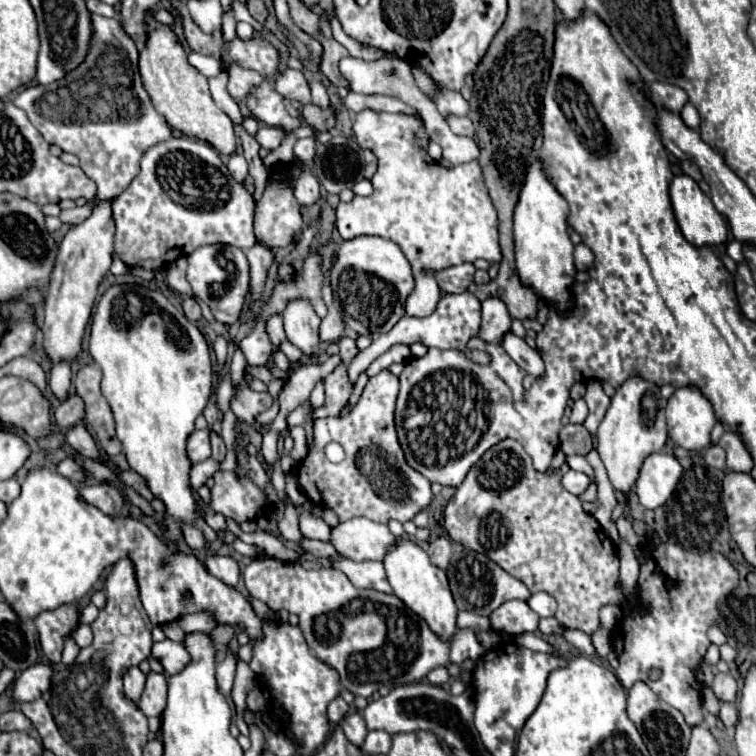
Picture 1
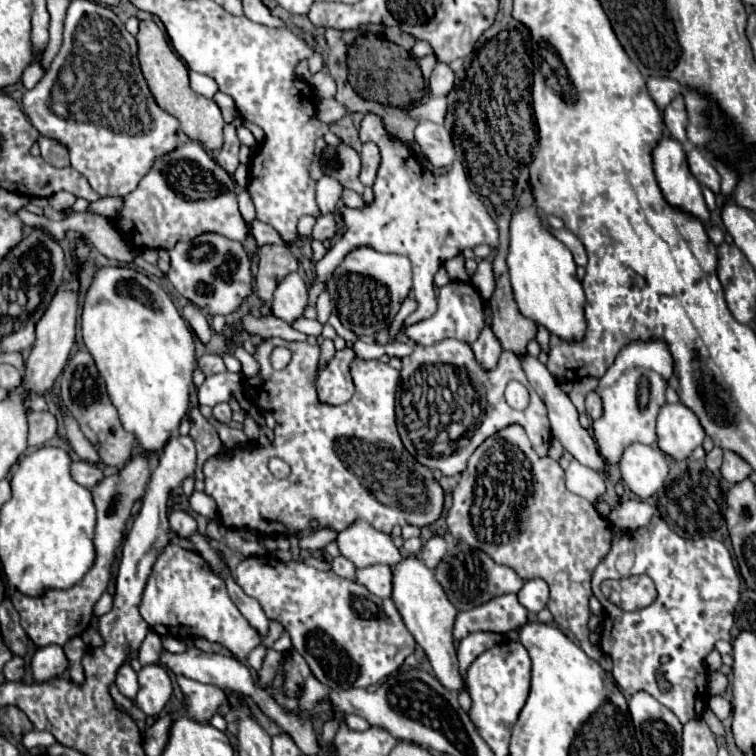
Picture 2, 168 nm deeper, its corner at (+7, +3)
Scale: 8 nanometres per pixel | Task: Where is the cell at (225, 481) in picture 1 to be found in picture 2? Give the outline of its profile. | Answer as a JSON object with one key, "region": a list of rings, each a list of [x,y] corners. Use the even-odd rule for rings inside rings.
{"region":[[[268,338],[262,346],[256,346],[254,358],[260,362],[260,376],[264,380],[262,386],[254,386],[246,380],[246,394],[254,404],[258,404],[262,410],[270,410],[276,418],[274,428],[274,442],[266,448],[254,446],[254,448],[242,448],[234,458],[230,460],[218,460],[208,458],[204,464],[204,480],[206,480],[206,494],[212,496],[218,504],[220,520],[226,528],[236,530],[256,530],[262,536],[278,536],[278,534],[292,534],[296,530],[304,530],[312,518],[320,522],[320,528],[330,526],[332,530],[340,532],[344,526],[366,520],[374,528],[390,534],[392,526],[404,526],[404,524],[416,524],[426,526],[432,524],[444,504],[444,492],[440,484],[432,478],[432,472],[424,466],[420,466],[402,446],[396,422],[394,422],[394,394],[396,386],[400,382],[400,372],[390,368],[388,364],[380,360],[360,360],[356,358],[350,366],[356,392],[354,396],[340,406],[326,406],[318,402],[316,396],[316,370],[318,370],[318,356],[320,348],[310,346],[308,342],[286,342],[280,338]],[[284,346],[292,352],[292,360],[288,368],[274,370],[270,362],[270,354],[274,348]],[[260,394],[266,394],[268,398],[262,398]],[[260,396],[260,398],[258,398]],[[272,456],[282,458],[290,464],[288,478],[280,480],[272,476],[268,470],[268,460]],[[412,458],[412,462],[410,462]]]}

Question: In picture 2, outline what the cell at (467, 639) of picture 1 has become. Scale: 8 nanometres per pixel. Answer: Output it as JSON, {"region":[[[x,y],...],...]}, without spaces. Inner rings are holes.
{"region":[[[504,594],[468,612],[460,612],[454,624],[454,640],[460,642],[470,632],[478,630],[506,634],[510,630],[522,628],[526,622],[528,622],[528,610],[524,610],[516,594]]]}

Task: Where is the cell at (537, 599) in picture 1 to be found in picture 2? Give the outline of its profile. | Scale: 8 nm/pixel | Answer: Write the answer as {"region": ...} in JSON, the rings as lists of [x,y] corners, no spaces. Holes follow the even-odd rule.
{"region":[[[538,578],[524,582],[522,590],[518,592],[520,604],[530,612],[540,612],[542,608],[546,608],[548,598],[550,598],[548,584],[544,580],[538,580]]]}

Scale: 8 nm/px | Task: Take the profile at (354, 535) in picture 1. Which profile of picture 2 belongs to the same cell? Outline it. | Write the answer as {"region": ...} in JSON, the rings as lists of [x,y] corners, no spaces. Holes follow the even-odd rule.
{"region":[[[356,520],[342,532],[338,532],[336,544],[356,568],[370,564],[396,564],[402,556],[394,546],[390,534],[376,530],[372,524],[364,520]]]}

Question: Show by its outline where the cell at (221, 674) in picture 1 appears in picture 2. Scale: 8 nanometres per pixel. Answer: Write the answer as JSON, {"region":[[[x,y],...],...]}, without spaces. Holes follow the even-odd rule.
{"region":[[[177,676],[177,682],[188,698],[188,714],[200,722],[208,722],[222,704],[228,704],[226,692],[218,686],[203,684],[184,676]]]}

